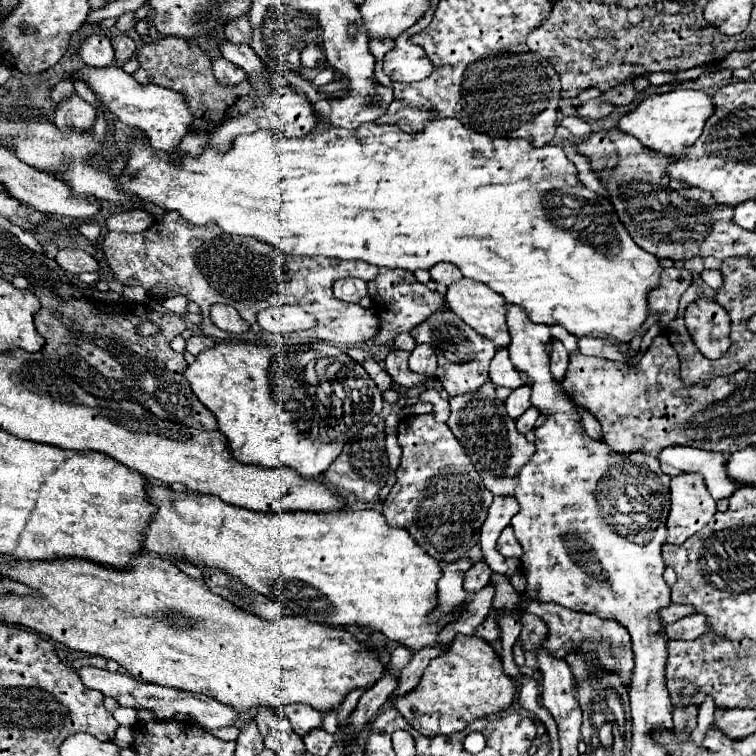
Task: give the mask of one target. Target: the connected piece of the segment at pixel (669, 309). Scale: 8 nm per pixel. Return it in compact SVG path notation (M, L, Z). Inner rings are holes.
M665 268L661 274L661 286L649 292L649 312L659 314L659 324L665 326L677 316L679 298L691 286L693 276L685 268Z

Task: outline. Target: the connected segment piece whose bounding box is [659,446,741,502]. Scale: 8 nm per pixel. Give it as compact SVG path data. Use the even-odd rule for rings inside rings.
M673 446L673 448L665 448L659 454L659 462L663 472L667 472L669 476L679 476L685 472L701 474L715 502L729 498L737 488L741 488L741 484L735 484L735 480L727 476L727 468L725 468L727 456L721 452Z

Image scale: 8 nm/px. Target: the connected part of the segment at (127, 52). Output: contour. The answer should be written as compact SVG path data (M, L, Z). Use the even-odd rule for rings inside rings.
M125 34L115 36L115 38L111 40L111 44L113 44L113 50L115 50L115 58L117 58L119 62L127 62L127 60L131 60L131 58L135 56L137 46L135 46L133 38L129 38L129 36L125 36Z

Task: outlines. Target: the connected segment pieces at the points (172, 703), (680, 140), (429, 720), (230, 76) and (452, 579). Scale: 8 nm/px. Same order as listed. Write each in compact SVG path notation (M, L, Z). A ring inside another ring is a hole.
M85 666L77 670L81 676L81 682L87 688L99 690L105 696L111 696L117 700L119 706L127 706L127 708L135 708L135 710L151 710L157 720L173 720L177 714L185 714L195 718L199 724L207 726L207 728L223 728L223 726L233 726L239 724L237 712L233 708L229 708L227 704L221 704L213 698L195 694L195 692L183 692L177 688L167 688L167 686L159 686L159 684L151 684L151 682L143 682L137 680L129 674L121 674L121 672L109 672L109 670L99 670L93 666Z
M673 90L669 94L647 96L633 112L619 120L619 130L635 136L645 148L659 154L681 154L689 148L703 132L705 122L713 116L715 106L707 92L703 90Z
M455 636L449 650L431 660L419 686L393 700L395 708L423 736L461 732L471 720L499 714L515 700L517 684L505 674L499 654L489 642L477 636Z
M215 58L213 60L213 72L215 72L215 78L225 86L227 84L239 84L247 78L247 74L241 68L235 68L235 64L231 64L225 58Z
M463 558L443 568L443 578L439 580L439 608L431 614L433 618L441 618L459 608L459 604L465 604L467 592L463 588L463 576L471 568L471 564L473 562L469 558Z

